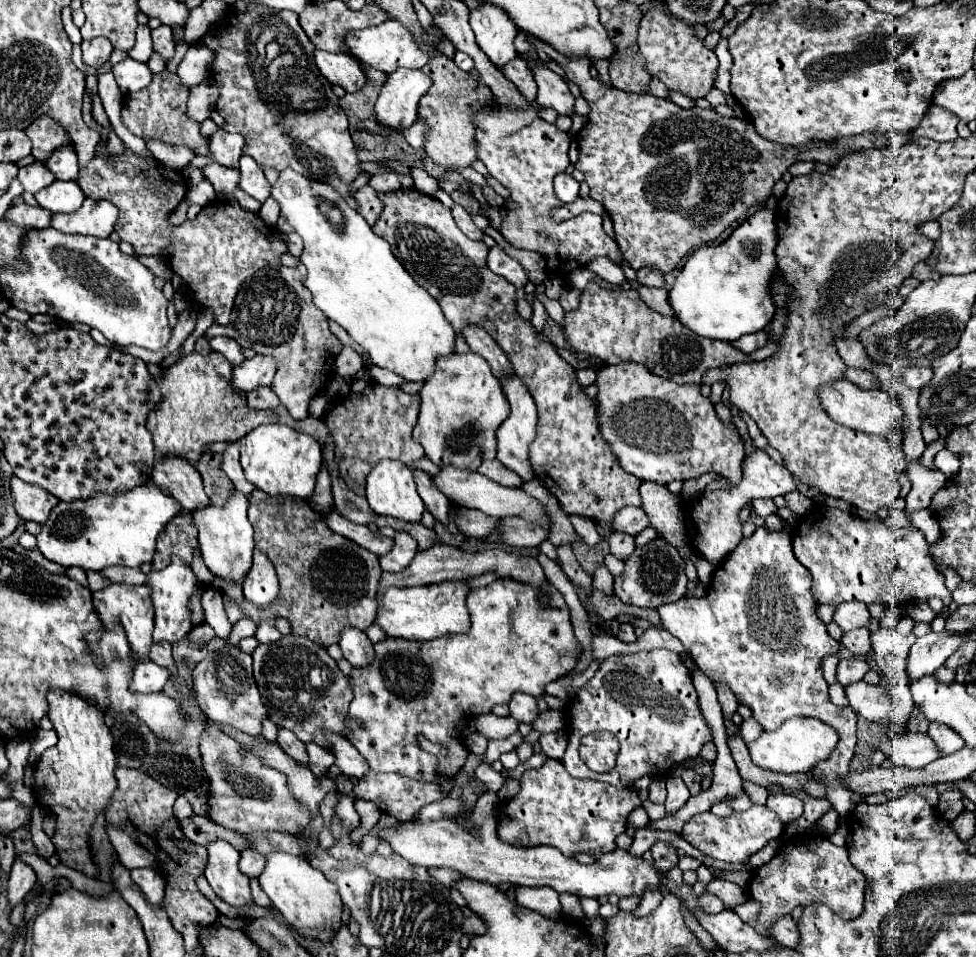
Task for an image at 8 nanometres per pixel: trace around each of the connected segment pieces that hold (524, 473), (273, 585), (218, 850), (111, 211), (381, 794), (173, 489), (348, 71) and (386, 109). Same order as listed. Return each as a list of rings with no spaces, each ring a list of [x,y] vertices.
[[[512,377],[510,381],[502,381],[502,389],[506,393],[506,399],[510,403],[510,415],[508,419],[498,427],[496,431],[496,441],[498,441],[498,461],[502,461],[510,471],[518,473],[520,479],[532,481],[534,479],[534,471],[530,465],[530,451],[528,447],[532,445],[534,437],[536,437],[536,425],[538,425],[538,411],[536,411],[536,403],[532,399],[532,395],[528,393],[528,389],[522,385],[522,381],[518,377]]]
[[[254,549],[252,569],[248,571],[248,575],[244,579],[246,601],[250,601],[258,607],[266,607],[278,599],[278,593],[280,593],[280,587],[278,587],[278,577],[276,577],[274,565],[270,563],[270,559],[264,553]]]
[[[216,839],[208,845],[208,865],[204,877],[208,879],[214,893],[232,907],[252,903],[248,877],[238,871],[238,861],[240,851],[236,851],[228,841]]]
[[[84,199],[84,205],[76,213],[52,215],[52,227],[62,233],[110,237],[118,221],[118,209],[110,201]]]
[[[374,771],[366,773],[366,777],[362,777],[362,781],[358,781],[358,785],[354,787],[354,795],[356,795],[356,799],[376,803],[376,807],[382,813],[388,813],[388,815],[396,817],[398,821],[410,821],[424,805],[446,797],[438,783],[426,783],[426,781],[416,781],[410,777],[396,775],[396,773],[374,773]]]
[[[180,455],[156,459],[152,469],[152,481],[158,487],[168,489],[188,511],[196,509],[198,505],[210,503],[202,489],[200,473],[190,465],[190,461],[186,461]]]
[[[314,51],[316,57],[316,65],[320,69],[320,73],[336,85],[342,85],[348,93],[360,91],[366,85],[366,77],[360,71],[358,61],[352,55],[344,55],[344,53],[328,53],[328,51]]]
[[[398,69],[388,75],[376,101],[376,117],[382,125],[402,131],[416,121],[418,101],[428,93],[432,81],[422,69]]]

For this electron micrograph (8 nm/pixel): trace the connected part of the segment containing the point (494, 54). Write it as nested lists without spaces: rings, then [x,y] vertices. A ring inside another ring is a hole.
[[[482,3],[480,7],[470,9],[470,25],[476,33],[476,43],[496,67],[512,61],[518,55],[514,47],[518,27],[514,27],[510,15],[502,7]]]

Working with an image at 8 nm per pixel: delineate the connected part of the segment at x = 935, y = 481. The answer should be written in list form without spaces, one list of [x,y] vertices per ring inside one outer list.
[[[922,459],[910,461],[906,475],[912,481],[912,491],[906,495],[906,511],[928,507],[932,493],[946,483],[946,475],[938,469],[926,469]]]

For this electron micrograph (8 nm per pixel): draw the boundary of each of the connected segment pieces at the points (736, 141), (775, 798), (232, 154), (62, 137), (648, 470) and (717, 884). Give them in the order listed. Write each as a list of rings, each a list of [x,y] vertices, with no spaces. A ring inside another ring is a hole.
[[[528,33],[526,41],[538,51],[550,55],[566,71],[566,77],[580,87],[582,97],[590,103],[590,121],[576,137],[580,151],[576,169],[584,173],[586,183],[590,185],[590,197],[600,201],[612,217],[618,247],[624,259],[636,271],[642,267],[656,267],[662,273],[668,273],[682,263],[686,253],[716,241],[734,221],[750,215],[754,207],[758,207],[772,195],[772,187],[782,179],[782,163],[784,171],[788,171],[788,167],[796,161],[834,165],[838,159],[836,143],[808,143],[802,147],[786,147],[760,137],[754,125],[746,119],[728,119],[718,115],[714,109],[680,109],[676,103],[666,99],[658,99],[652,95],[634,95],[616,87],[608,87],[598,77],[592,77],[592,63],[586,57],[566,57],[552,45]],[[704,157],[706,183],[700,173]]]
[[[776,793],[776,795],[770,795],[766,805],[776,811],[776,815],[784,821],[784,823],[790,823],[794,819],[798,819],[804,811],[804,803],[802,799],[794,797],[794,795],[782,795],[782,793]]]
[[[218,129],[212,137],[210,137],[210,153],[209,156],[197,156],[191,162],[191,166],[202,169],[210,161],[216,161],[220,165],[226,167],[238,167],[238,159],[242,155],[242,147],[244,147],[244,137],[238,133],[226,133],[224,129]]]
[[[42,115],[38,121],[28,125],[26,135],[34,145],[32,155],[36,157],[36,161],[46,161],[54,149],[72,145],[70,135],[50,115]]]
[[[618,363],[606,365],[598,371],[598,429],[604,441],[610,445],[620,467],[632,473],[640,481],[652,481],[658,485],[668,485],[670,481],[686,481],[700,477],[708,471],[722,473],[730,483],[738,483],[742,477],[744,441],[738,431],[724,425],[714,411],[714,405],[700,393],[698,385],[678,385],[670,379],[650,373],[638,363]]]
[[[712,879],[712,881],[708,883],[708,891],[714,893],[714,895],[718,895],[718,897],[724,901],[726,909],[732,909],[732,907],[748,901],[748,895],[744,893],[744,889],[740,889],[736,883],[730,883],[730,881]]]

